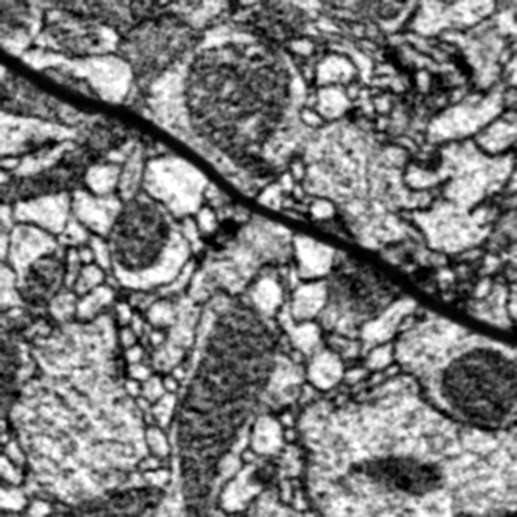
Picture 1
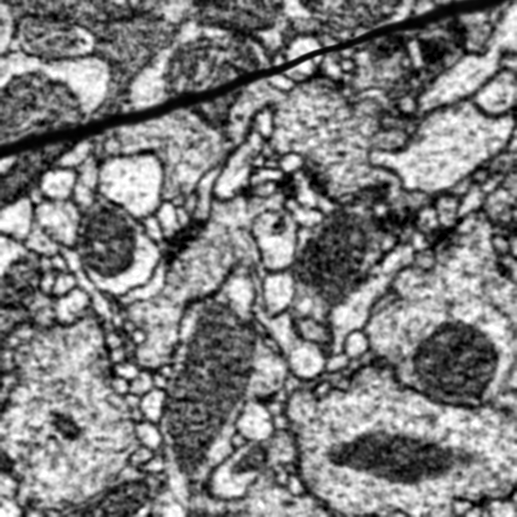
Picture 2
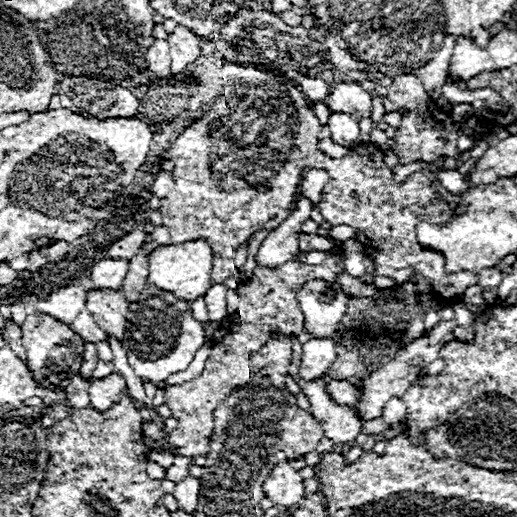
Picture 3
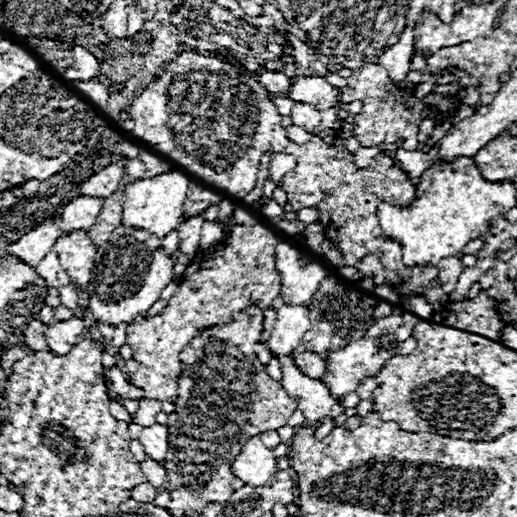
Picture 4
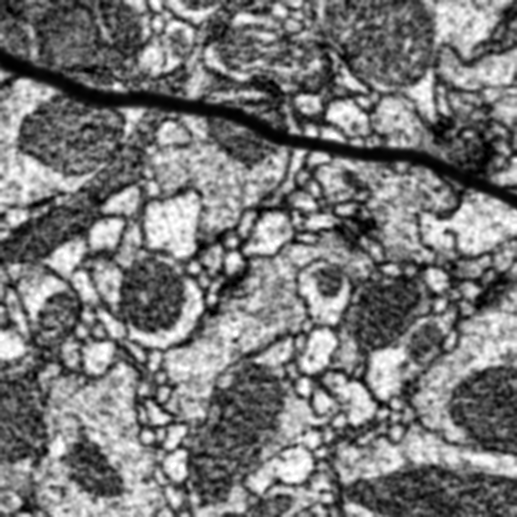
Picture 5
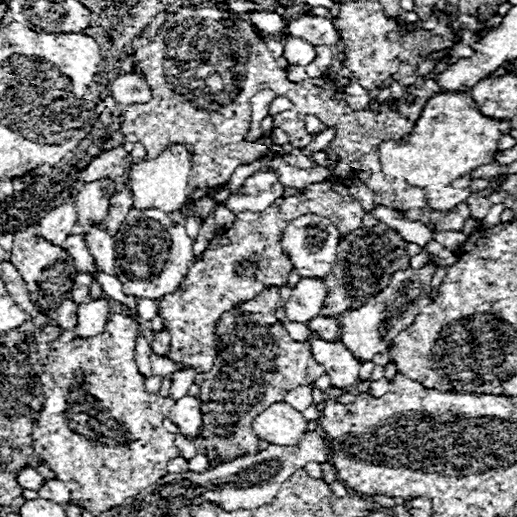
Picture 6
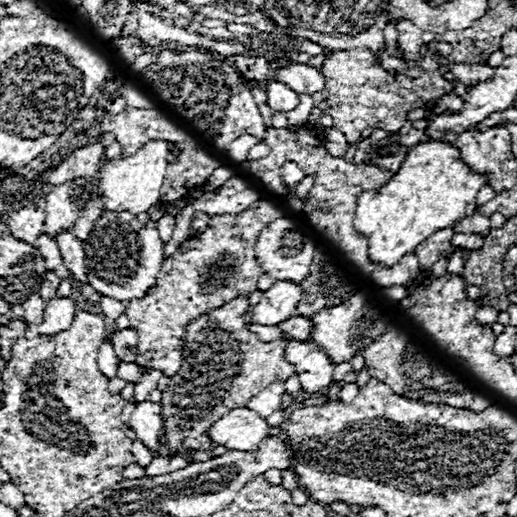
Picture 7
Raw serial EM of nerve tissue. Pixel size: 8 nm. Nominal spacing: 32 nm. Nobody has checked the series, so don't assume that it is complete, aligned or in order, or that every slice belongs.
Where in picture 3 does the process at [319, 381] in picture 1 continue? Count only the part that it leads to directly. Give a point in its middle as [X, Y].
[340, 422]

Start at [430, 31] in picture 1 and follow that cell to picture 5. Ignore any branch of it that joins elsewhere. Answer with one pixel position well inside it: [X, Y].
[497, 69]

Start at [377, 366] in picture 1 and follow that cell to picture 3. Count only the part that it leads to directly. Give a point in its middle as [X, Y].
[394, 412]

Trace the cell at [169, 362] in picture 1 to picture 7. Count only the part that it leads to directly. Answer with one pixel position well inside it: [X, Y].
[210, 270]

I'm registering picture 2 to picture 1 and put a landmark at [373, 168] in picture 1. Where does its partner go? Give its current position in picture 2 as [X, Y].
[342, 120]

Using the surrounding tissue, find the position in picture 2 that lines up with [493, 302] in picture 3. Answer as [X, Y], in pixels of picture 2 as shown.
[451, 226]

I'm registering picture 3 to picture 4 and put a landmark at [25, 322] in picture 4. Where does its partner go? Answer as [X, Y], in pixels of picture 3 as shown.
[66, 378]

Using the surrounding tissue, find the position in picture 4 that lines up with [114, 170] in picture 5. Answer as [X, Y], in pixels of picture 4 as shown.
[91, 151]

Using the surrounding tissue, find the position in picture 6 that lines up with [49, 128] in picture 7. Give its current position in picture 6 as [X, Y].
[71, 134]

